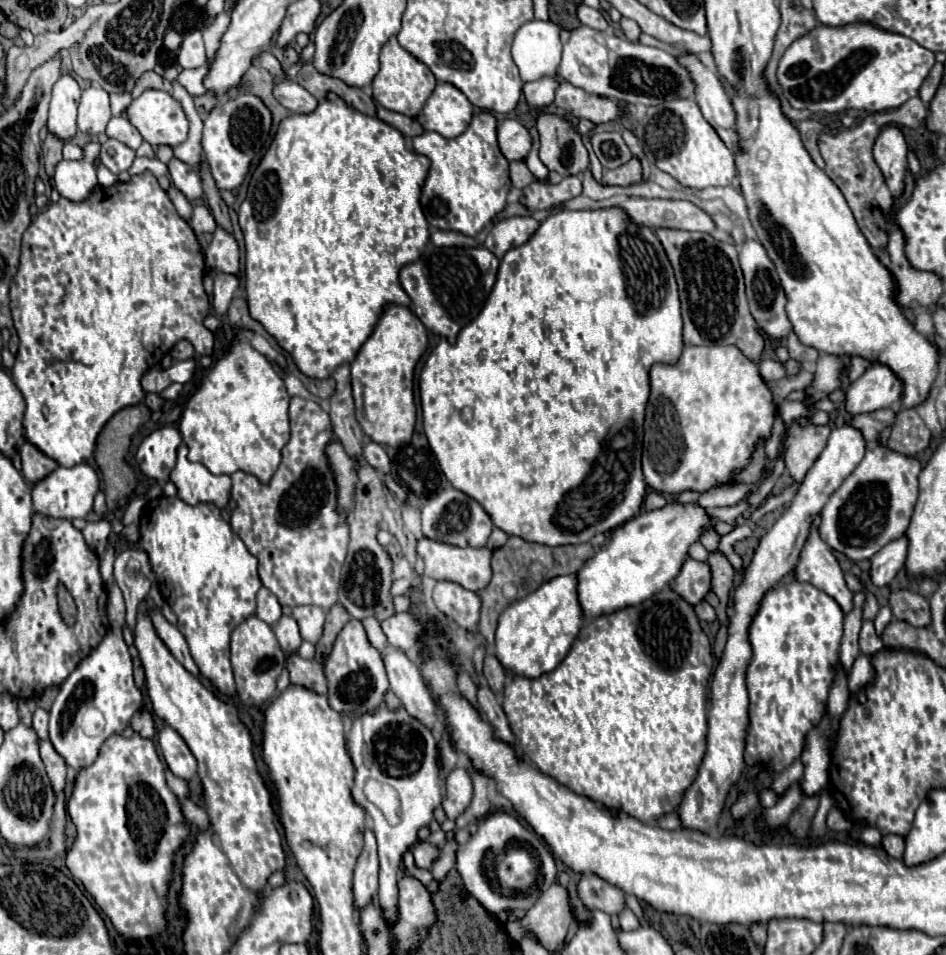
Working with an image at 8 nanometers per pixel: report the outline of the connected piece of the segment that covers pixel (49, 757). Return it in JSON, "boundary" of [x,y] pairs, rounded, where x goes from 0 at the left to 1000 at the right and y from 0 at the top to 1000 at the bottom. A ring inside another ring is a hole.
{"boundary":[[[42,776],[42,791],[47,791],[47,801],[55,820],[57,830],[61,832],[63,828],[68,828],[70,822],[70,799],[68,795],[63,795],[63,791],[59,791],[59,784],[55,782],[53,776]]]}

